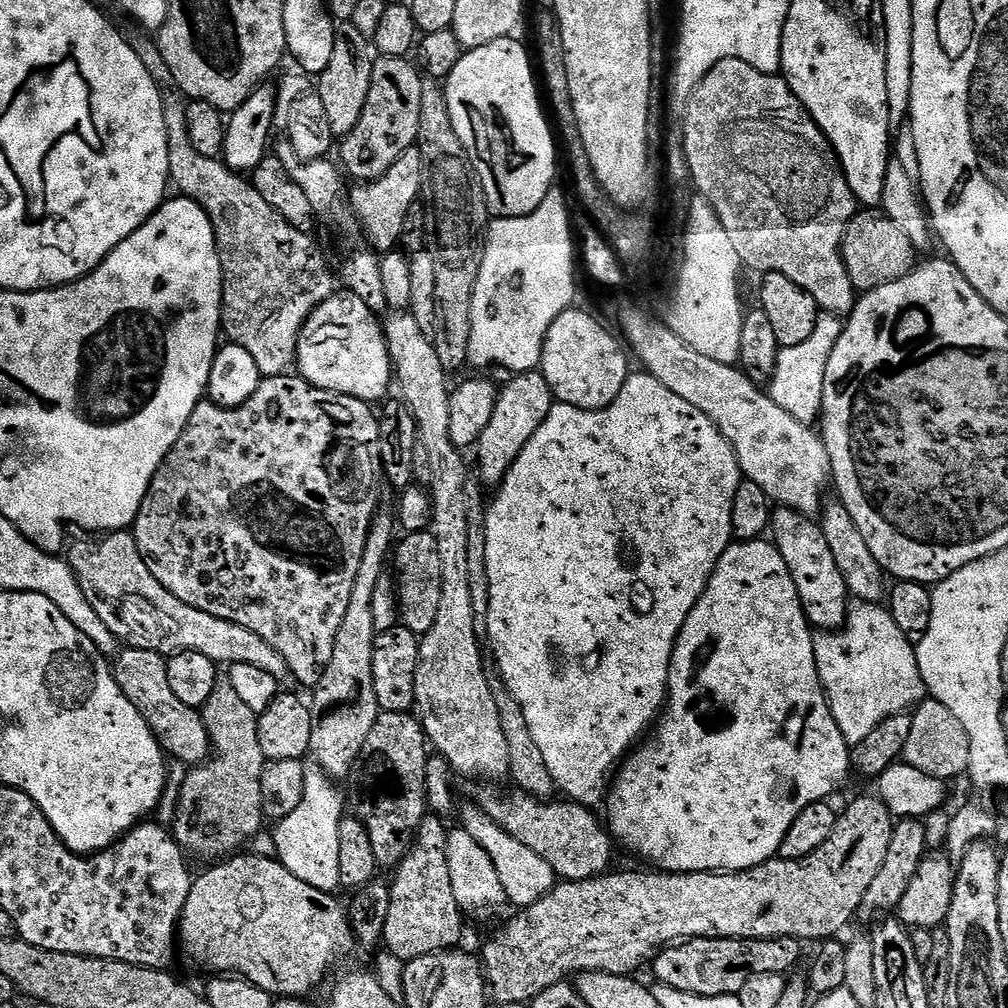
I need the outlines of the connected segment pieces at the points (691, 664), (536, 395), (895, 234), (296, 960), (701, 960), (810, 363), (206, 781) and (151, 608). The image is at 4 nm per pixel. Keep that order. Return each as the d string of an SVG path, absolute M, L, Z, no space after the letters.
M761 538L733 542L722 558L718 558L718 566L708 579L702 598L698 598L694 610L690 610L676 639L668 675L668 699L663 713L651 735L619 765L606 796L606 827L613 841L619 847L621 844L626 851L649 860L652 863L649 865L661 872L745 872L764 864L779 853L782 838L786 838L786 830L790 830L794 818L798 818L806 806L832 798L828 796L834 795L852 772L850 746L842 738L838 722L834 722L834 714L818 674L812 641L814 629L804 613L804 604L794 586L794 578L790 578L790 566L786 566L786 558L782 558L775 543L768 541L767 544L766 541Z
M540 370L522 372L513 375L511 379L505 388L499 389L490 423L486 430L482 430L480 439L474 445L474 453L476 452L476 458L480 462L479 479L485 485L498 486L504 481L505 474L518 454L522 454L526 442L534 438L534 430L538 430L538 426L546 422L554 403L551 388Z
M860 210L851 222L844 225L844 241L840 247L846 270L850 274L850 282L857 293L863 294L878 286L886 286L890 282L898 282L898 278L906 278L912 269L917 267L918 249L912 245L910 238L883 210Z
M236 854L223 862L216 862L213 868L208 868L204 873L197 875L192 881L192 890L186 900L184 913L180 916L180 926L178 929L178 944L184 952L196 964L201 964L204 968L209 968L212 974L231 974L241 980L249 980L252 984L257 984L262 990L266 990L273 998L283 998L285 996L307 997L308 992L312 992L328 976L328 971L335 964L340 964L352 951L357 951L358 941L356 935L352 933L352 923L348 921L348 909L343 903L339 904L333 893L314 890L314 886L306 886L302 878L294 878L290 870L280 863L279 859L270 856L257 856L255 854Z
M793 936L773 940L685 940L675 946L661 948L651 961L650 969L659 983L686 994L699 996L734 996L746 986L754 974L791 973L800 960L801 941Z
M821 314L814 326L814 334L810 334L810 338L802 342L802 346L781 348L777 354L777 368L770 381L770 395L774 400L786 402L788 411L802 414L805 421L816 422L821 419L824 410L822 398L826 382L826 362L830 362L830 354L838 342L841 327L839 315Z
M226 678L217 679L213 692L210 694L210 698L206 698L202 709L202 715L204 717L204 725L208 731L208 741L212 744L212 752L215 753L207 762L193 767L191 771L185 775L184 785L180 788L180 801L176 804L176 818L172 821L170 828L176 837L176 841L179 842L180 847L184 849L185 853L193 854L194 852L198 856L216 856L212 858L228 858L233 854L239 853L240 848L249 843L252 837L257 836L261 830L265 827L266 817L264 815L264 807L262 806L262 770L265 766L264 755L262 754L262 746L258 743L258 713L254 710L250 710L250 706L246 706L246 702L242 702L240 697L234 690L234 686L230 686L230 682Z
M121 530L104 535L84 534L81 540L76 540L67 545L66 559L72 573L80 580L82 590L94 606L98 618L106 622L106 626L117 641L123 642L129 648L141 648L142 650L154 650L161 654L175 654L178 652L197 652L206 654L217 666L231 666L233 664L245 664L246 666L258 666L258 670L266 670L266 674L274 674L274 678L284 682L289 679L290 673L286 666L286 658L270 646L254 630L246 630L246 626L238 626L234 622L226 622L226 618L214 618L214 614L206 614L170 594L154 574L150 574L150 566L142 558L138 550L138 542L131 531Z

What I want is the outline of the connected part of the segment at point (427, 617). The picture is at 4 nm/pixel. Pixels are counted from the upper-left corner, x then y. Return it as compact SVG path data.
M430 530L410 532L403 538L405 540L401 539L394 548L394 579L396 598L400 601L400 624L422 638L428 633L430 626L434 626L434 620L438 618L438 606L442 603L442 558L438 556L438 542Z

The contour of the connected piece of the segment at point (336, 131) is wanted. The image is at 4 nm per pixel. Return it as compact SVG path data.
M351 22L337 23L334 54L330 54L326 70L318 74L320 85L314 88L326 110L326 119L333 137L346 137L350 130L354 130L354 126L358 126L358 118L362 118L362 110L366 110L366 94L370 94L373 63L374 48L370 40L363 37Z

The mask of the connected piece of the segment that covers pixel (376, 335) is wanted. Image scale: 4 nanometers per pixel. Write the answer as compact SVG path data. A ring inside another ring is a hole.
M347 290L337 291L329 300L322 302L322 306L312 311L296 340L295 367L307 384L365 402L380 399L383 401L389 395L388 387L393 387L394 384L392 359L388 353L388 343L381 321L377 313L372 312L370 306L366 306L366 302L362 302L362 298Z

